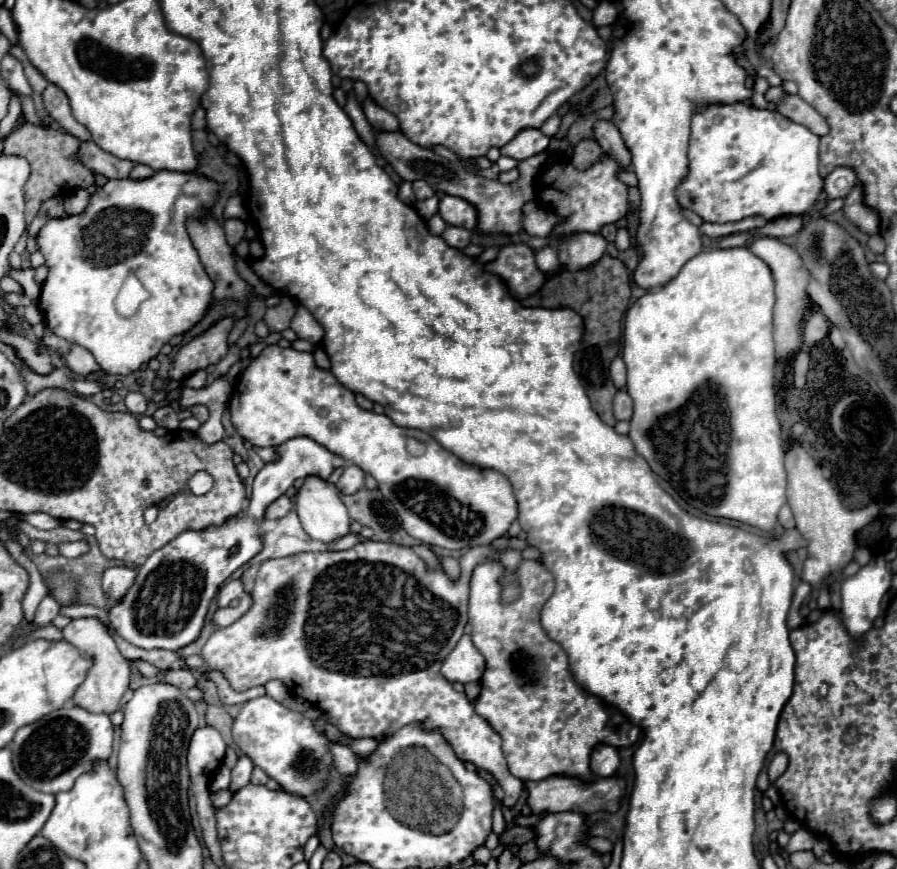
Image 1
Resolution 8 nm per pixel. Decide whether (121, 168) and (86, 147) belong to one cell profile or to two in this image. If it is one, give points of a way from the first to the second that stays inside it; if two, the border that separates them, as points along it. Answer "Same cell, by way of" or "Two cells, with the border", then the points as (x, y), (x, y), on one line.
Same cell, by way of (120, 166)

